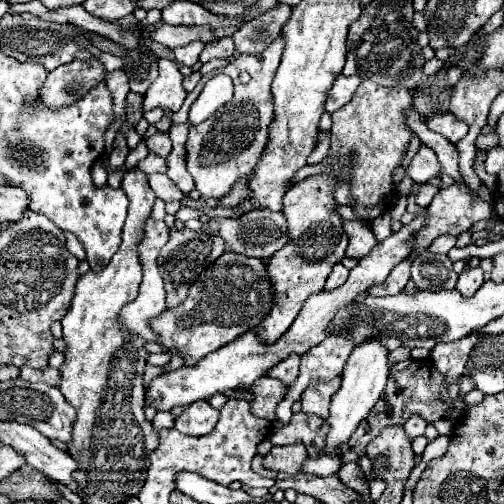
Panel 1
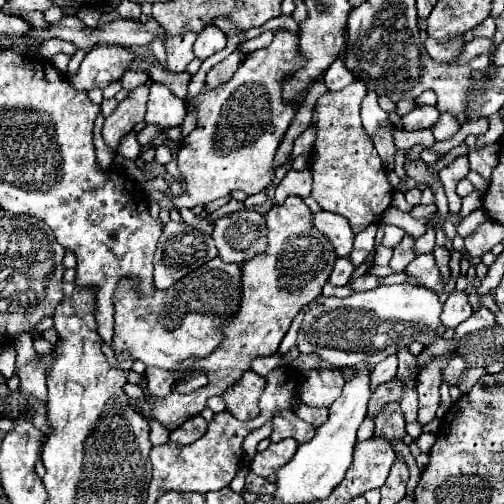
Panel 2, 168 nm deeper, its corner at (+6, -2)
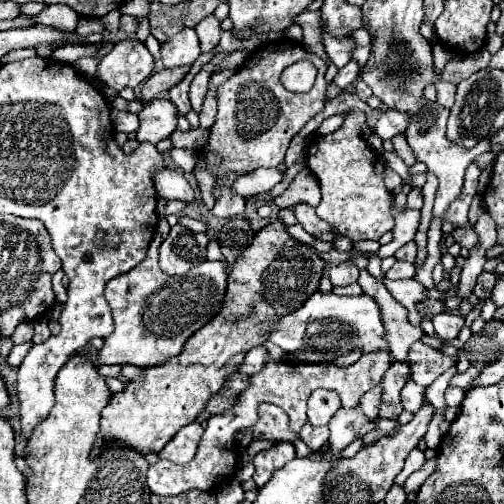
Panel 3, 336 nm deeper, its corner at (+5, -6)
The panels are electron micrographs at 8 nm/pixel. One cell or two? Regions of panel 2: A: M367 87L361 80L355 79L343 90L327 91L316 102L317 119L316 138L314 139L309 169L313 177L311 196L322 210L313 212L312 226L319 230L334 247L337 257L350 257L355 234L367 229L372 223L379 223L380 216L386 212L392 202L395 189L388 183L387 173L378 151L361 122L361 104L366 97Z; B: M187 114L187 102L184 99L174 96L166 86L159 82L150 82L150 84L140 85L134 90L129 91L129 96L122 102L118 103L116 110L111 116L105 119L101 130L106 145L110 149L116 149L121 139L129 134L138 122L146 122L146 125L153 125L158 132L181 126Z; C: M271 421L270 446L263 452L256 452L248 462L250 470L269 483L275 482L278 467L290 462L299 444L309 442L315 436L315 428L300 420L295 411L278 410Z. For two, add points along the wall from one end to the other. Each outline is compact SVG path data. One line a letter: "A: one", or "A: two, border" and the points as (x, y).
A: two, border (322, 210), (339, 213), (346, 219), (354, 234)
B: two, border (148, 84), (148, 96), (146, 98), (143, 120)
C: two, border (271, 443), (285, 437), (293, 437), (299, 443)

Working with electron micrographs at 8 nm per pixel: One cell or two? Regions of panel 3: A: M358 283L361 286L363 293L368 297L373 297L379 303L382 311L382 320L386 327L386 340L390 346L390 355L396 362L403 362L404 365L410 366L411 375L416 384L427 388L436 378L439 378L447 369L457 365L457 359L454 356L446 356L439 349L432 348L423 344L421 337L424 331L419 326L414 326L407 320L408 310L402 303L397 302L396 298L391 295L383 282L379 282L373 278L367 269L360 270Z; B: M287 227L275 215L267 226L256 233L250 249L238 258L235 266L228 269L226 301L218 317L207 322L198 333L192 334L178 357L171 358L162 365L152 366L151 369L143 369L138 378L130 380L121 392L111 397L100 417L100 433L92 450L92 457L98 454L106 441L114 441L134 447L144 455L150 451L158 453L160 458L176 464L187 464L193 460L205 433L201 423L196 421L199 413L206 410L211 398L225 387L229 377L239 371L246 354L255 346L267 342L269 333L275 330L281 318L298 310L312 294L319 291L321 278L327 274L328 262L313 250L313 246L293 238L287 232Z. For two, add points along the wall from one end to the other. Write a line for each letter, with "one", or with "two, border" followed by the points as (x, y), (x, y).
A: two, border (420, 341), (417, 340), (409, 349), (410, 365)
B: two, border (196, 421), (187, 423), (158, 453)

